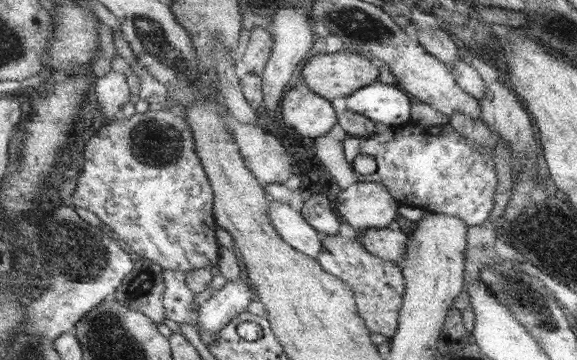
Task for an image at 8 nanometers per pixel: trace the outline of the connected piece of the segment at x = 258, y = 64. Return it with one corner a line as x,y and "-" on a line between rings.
257,27
248,34
248,44
242,61
247,68
247,74
261,75
272,55
274,36
269,30

